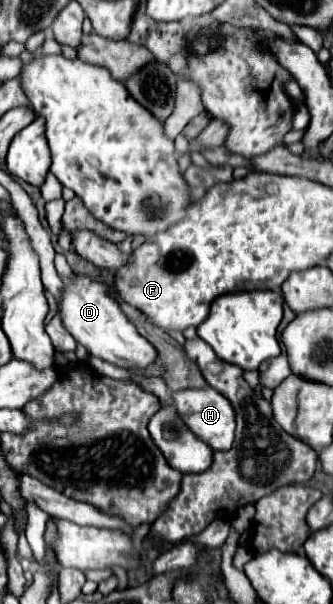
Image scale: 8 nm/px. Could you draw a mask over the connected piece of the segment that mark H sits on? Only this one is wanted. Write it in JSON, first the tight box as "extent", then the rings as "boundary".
{"extent":[174,386,236,450],"boundary":[[[210,386],[200,388],[200,390],[180,390],[180,392],[174,392],[174,406],[178,410],[178,416],[188,424],[194,436],[204,440],[212,450],[232,448],[234,428],[236,428],[234,408],[220,392],[216,392]]]}

